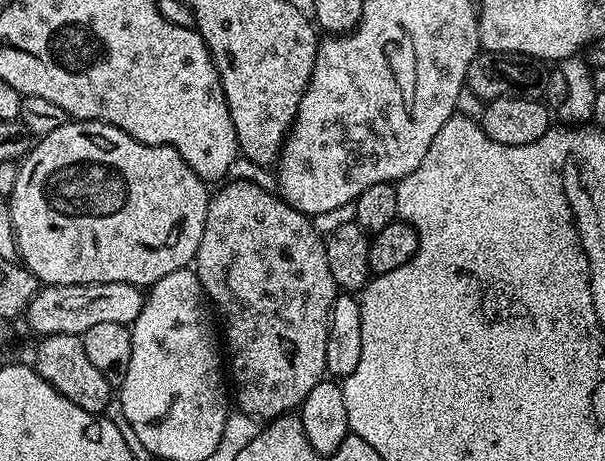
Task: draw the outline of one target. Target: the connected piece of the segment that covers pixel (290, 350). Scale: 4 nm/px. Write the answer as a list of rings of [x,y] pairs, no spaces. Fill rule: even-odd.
[[[243,179],[223,186],[207,204],[205,233],[201,233],[193,270],[221,320],[225,351],[231,354],[229,379],[235,382],[233,399],[239,402],[238,410],[257,420],[270,421],[302,407],[309,389],[324,378],[329,317],[337,288],[333,273],[329,273],[324,236],[308,216],[293,209],[278,194],[270,195],[266,186]]]

